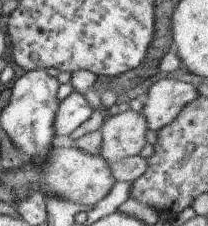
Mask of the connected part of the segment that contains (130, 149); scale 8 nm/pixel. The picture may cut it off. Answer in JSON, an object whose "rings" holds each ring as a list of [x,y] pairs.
{"rings":[[[127,110],[109,116],[100,127],[99,157],[109,164],[138,155],[145,141],[146,121],[139,112]]]}

